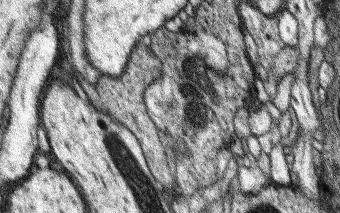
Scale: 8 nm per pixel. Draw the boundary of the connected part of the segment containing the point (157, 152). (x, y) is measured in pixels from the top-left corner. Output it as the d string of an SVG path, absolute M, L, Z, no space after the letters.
M140 42L132 53L129 66L119 77L103 74L97 84L88 84L84 76L78 75L82 82L81 87L94 106L112 116L114 120L120 121L122 125L128 126L140 138L144 152L148 156L148 162L168 162L166 146L160 138L154 119L150 116L149 108L145 106L146 89L162 76L162 72L164 72L164 64L160 62L160 58L150 50L147 43Z

